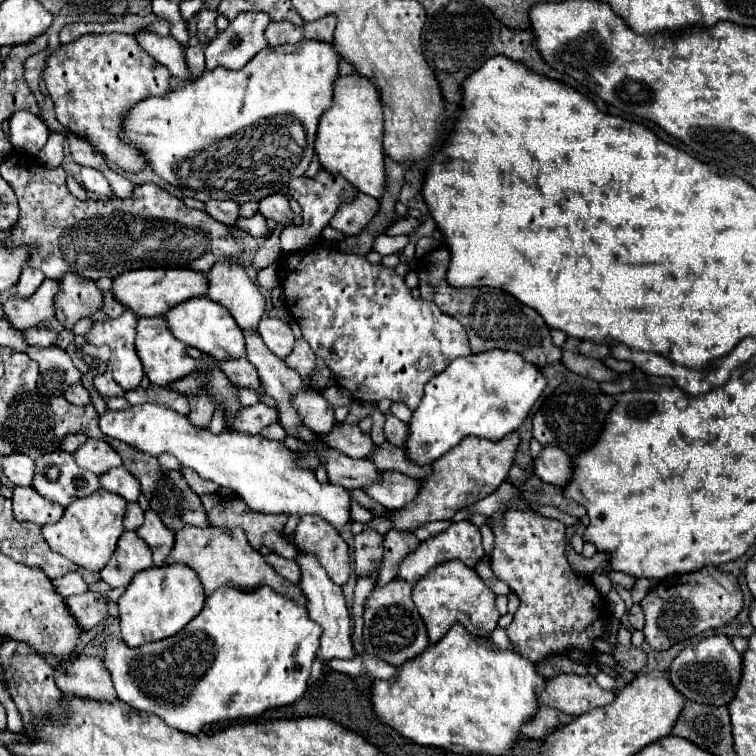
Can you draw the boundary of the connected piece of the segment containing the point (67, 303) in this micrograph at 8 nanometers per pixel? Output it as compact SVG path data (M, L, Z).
M63 275L59 285L59 295L55 295L57 319L65 329L73 329L73 325L81 317L89 317L103 305L101 289L81 275Z

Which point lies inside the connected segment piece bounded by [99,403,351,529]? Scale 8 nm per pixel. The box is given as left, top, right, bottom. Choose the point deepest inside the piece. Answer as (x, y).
(265, 473)

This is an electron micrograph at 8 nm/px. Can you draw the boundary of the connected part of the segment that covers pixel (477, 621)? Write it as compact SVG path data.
M459 559L445 561L433 567L415 587L413 587L413 603L427 627L429 641L437 643L455 623L467 625L465 629L473 635L485 637L497 627L499 611L495 607L495 593L481 581L475 569L469 569Z

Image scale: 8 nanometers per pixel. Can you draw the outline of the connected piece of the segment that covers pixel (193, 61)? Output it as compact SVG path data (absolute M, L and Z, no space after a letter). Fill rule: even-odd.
M203 43L185 49L185 63L187 63L189 71L191 71L191 77L197 77L197 75L201 75L205 71L205 55L203 55L203 51L205 51Z

